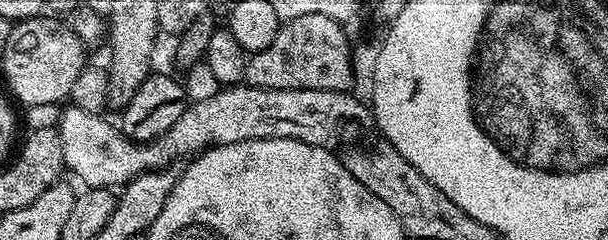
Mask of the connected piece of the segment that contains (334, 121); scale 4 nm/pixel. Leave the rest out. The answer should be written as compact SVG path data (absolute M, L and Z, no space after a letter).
M240 84L237 86L229 86L219 89L213 96L209 96L209 100L201 100L200 102L191 102L188 105L186 112L181 116L181 120L177 120L177 124L173 124L173 128L169 128L169 132L165 132L159 138L154 138L152 142L146 144L141 142L132 142L130 138L124 136L121 133L118 125L110 126L106 122L106 117L98 114L90 114L85 112L81 108L77 108L73 105L68 105L66 109L62 111L59 118L57 129L59 131L59 139L63 145L63 164L68 171L71 170L80 178L84 183L82 184L87 188L122 188L127 183L132 182L133 179L138 177L139 174L146 174L148 170L162 170L170 167L170 162L175 162L178 158L183 158L186 154L189 156L198 156L205 150L210 150L213 146L224 146L225 144L233 144L234 142L244 142L245 140L253 140L254 138L288 138L289 140L301 140L305 144L313 144L314 146L326 146L328 148L335 148L335 145L342 140L343 134L347 134L351 130L351 126L355 126L358 122L368 121L369 110L366 105L363 106L354 98L354 93L346 90L265 90L263 88L257 88L256 86L249 86L246 84Z

